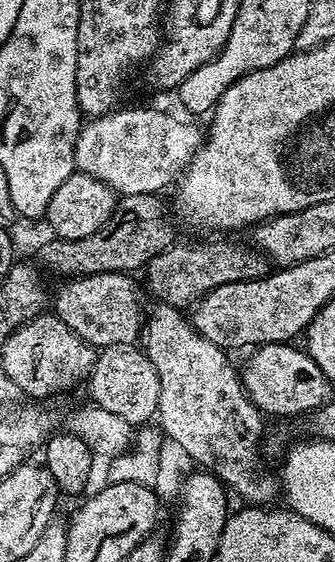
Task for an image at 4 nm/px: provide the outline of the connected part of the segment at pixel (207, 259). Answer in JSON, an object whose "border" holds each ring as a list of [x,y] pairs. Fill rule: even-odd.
{"border":[[[181,244],[160,252],[147,265],[149,288],[158,301],[170,304],[172,308],[188,309],[190,306],[227,283],[259,279],[270,271],[271,264],[266,257],[252,247],[240,248],[237,244]]]}

